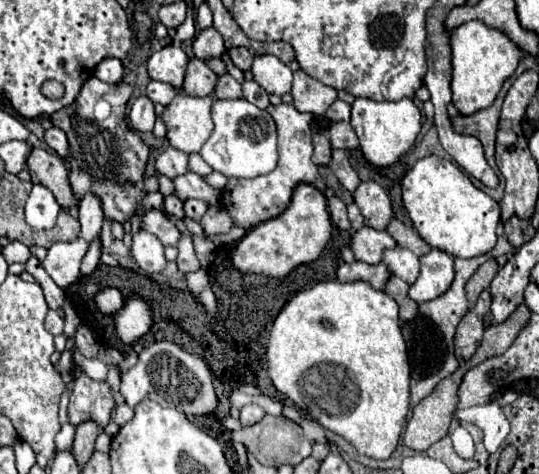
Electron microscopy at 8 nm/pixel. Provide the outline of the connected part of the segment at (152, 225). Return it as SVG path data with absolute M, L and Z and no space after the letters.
M149 210L145 216L143 216L143 224L141 224L147 232L155 234L163 246L177 246L179 238L181 238L181 232L177 230L177 226L159 210Z

